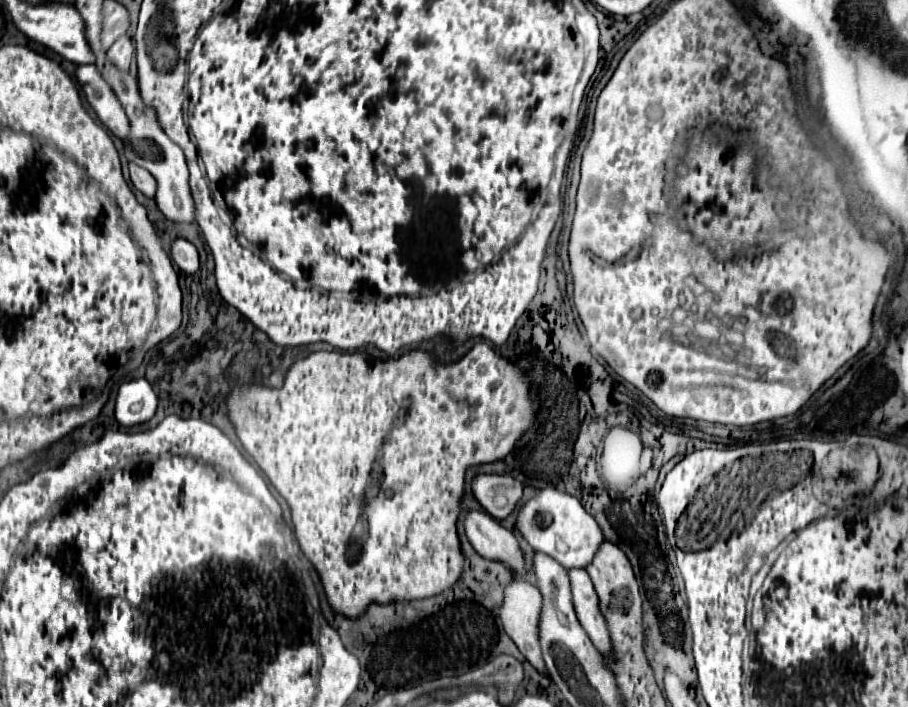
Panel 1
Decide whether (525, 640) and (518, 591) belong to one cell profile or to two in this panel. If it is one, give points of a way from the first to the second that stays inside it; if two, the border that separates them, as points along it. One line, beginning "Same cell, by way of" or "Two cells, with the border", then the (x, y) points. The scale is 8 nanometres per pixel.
Same cell, by way of (518, 616)

